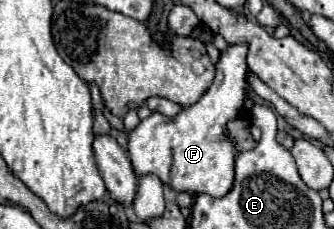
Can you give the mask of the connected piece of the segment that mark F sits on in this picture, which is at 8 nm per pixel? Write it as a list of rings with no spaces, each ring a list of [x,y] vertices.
[[[229,45],[227,51],[221,53],[213,85],[197,103],[185,107],[175,119],[151,113],[129,131],[127,151],[137,177],[153,173],[175,191],[207,193],[211,197],[223,197],[233,187],[237,151],[225,137],[225,123],[239,113],[245,101],[245,55],[247,45]]]

